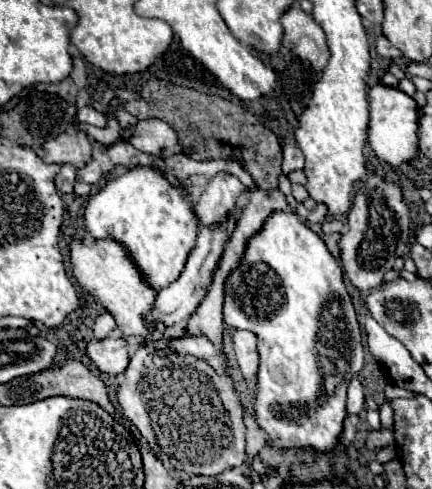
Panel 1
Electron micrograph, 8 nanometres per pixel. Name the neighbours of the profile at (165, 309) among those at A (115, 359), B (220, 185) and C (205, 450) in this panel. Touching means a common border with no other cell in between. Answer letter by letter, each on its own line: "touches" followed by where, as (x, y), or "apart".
A: apart
B: touches (216, 225)
C: touches (164, 334)

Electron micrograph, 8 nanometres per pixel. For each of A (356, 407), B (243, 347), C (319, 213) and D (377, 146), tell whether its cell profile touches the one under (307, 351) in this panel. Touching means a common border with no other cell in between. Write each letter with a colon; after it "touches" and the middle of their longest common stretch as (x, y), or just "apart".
A: touches (346, 395)
B: touches (256, 348)
C: touches (299, 217)
D: apart

